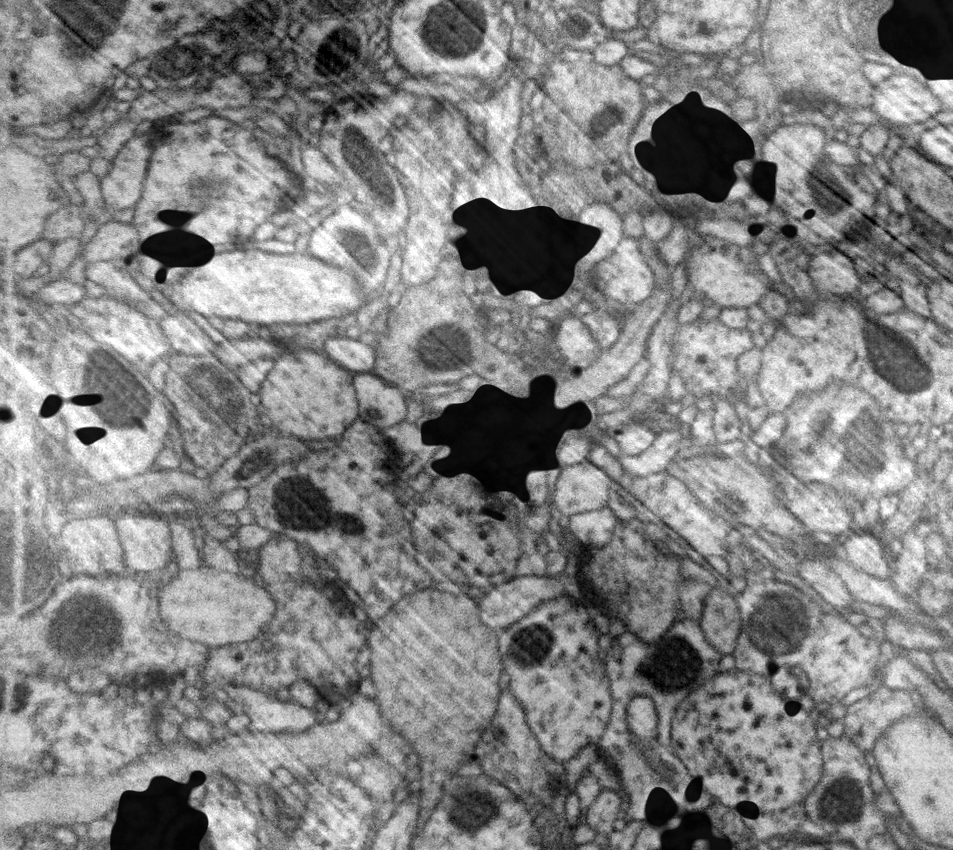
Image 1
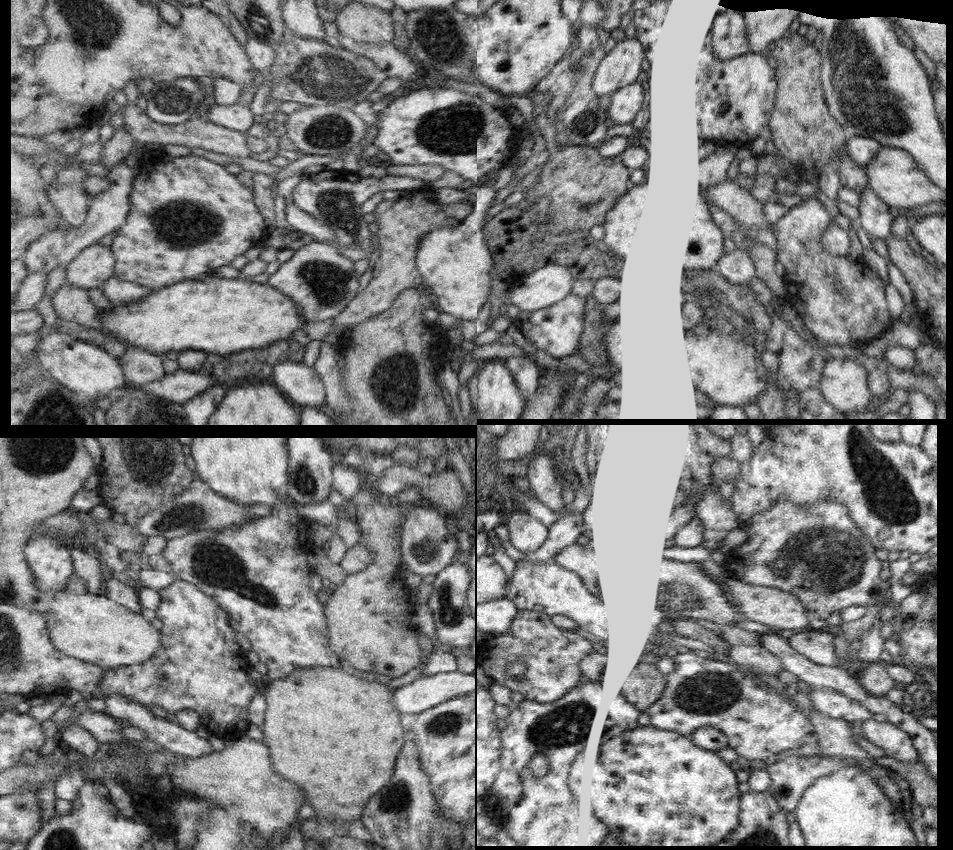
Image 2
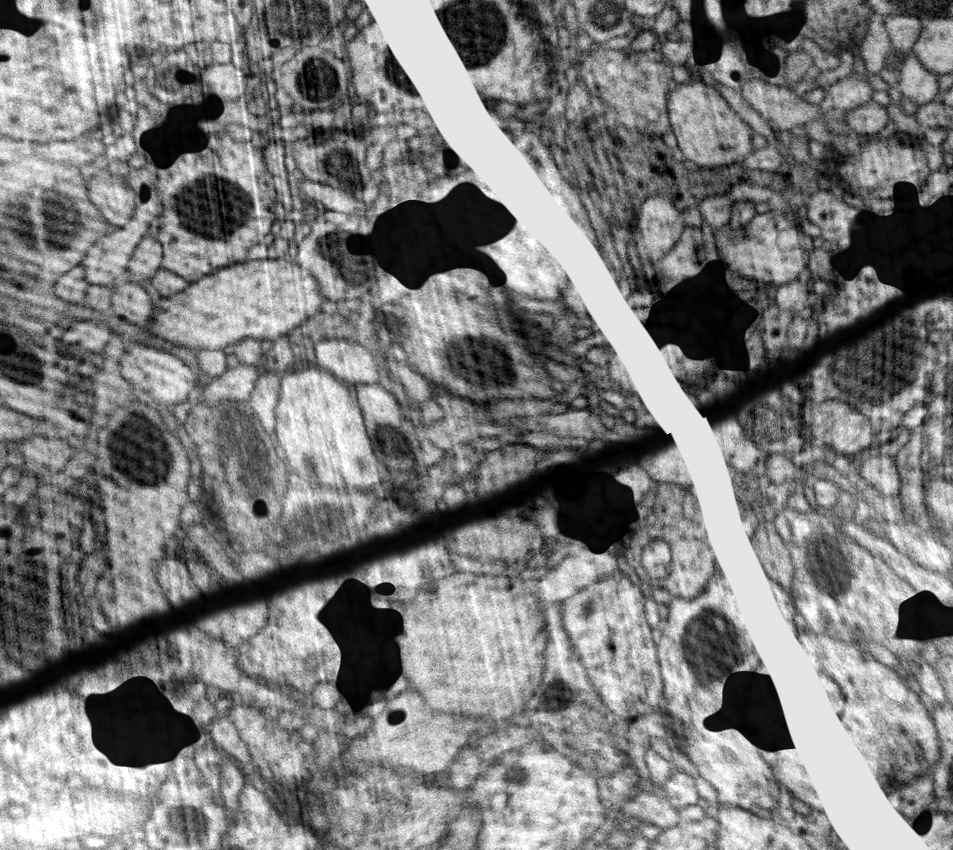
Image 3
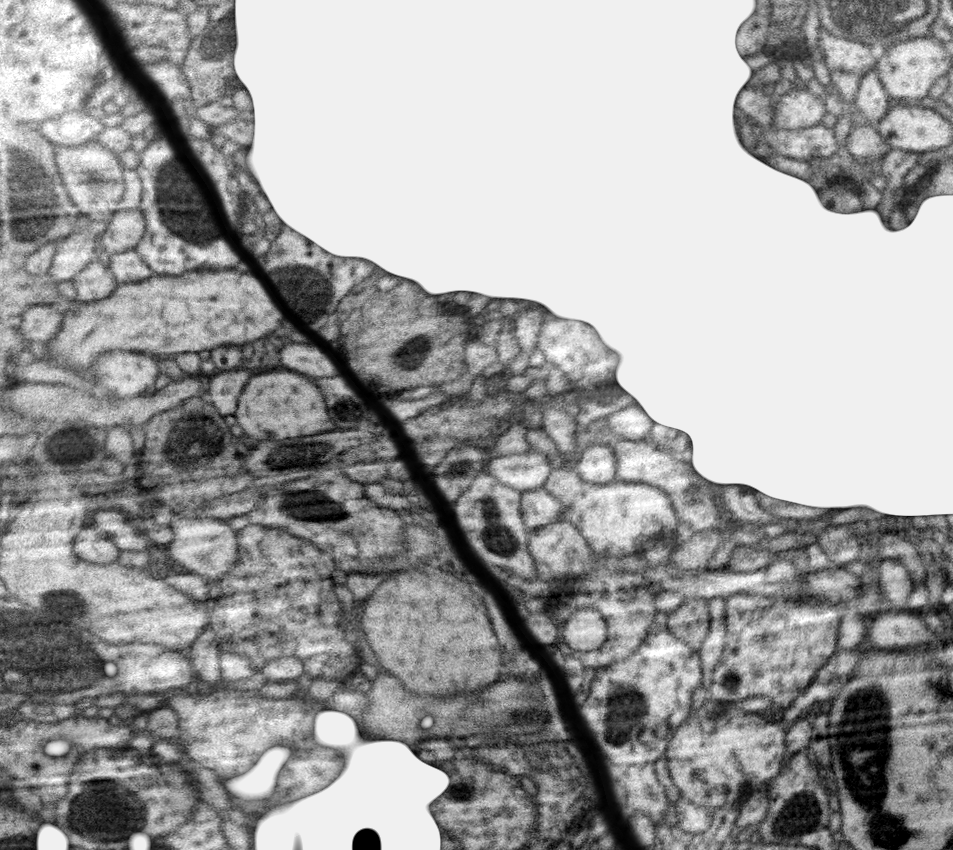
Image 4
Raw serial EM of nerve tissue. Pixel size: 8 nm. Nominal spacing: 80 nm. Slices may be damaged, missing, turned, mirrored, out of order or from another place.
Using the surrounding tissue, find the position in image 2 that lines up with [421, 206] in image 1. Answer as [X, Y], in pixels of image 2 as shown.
[390, 253]

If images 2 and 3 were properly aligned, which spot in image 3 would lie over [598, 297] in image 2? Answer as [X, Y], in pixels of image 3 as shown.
[711, 223]

